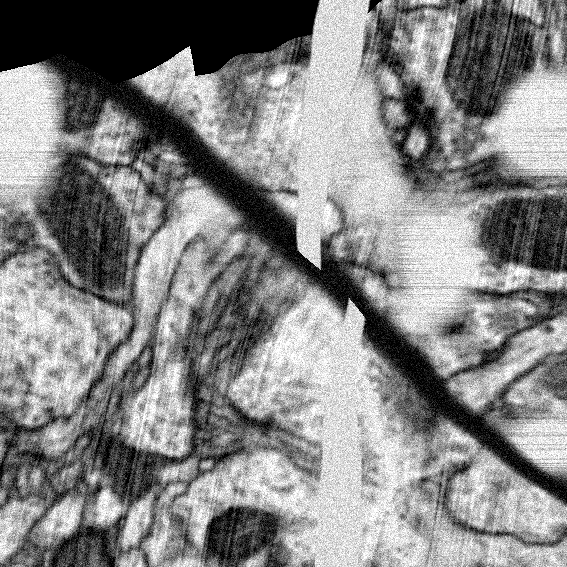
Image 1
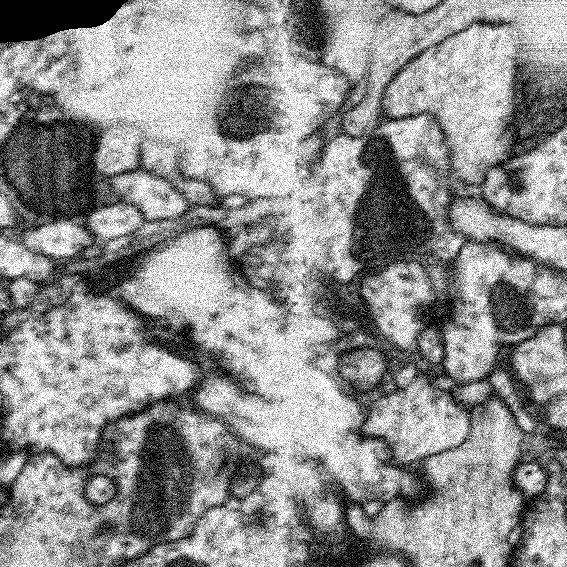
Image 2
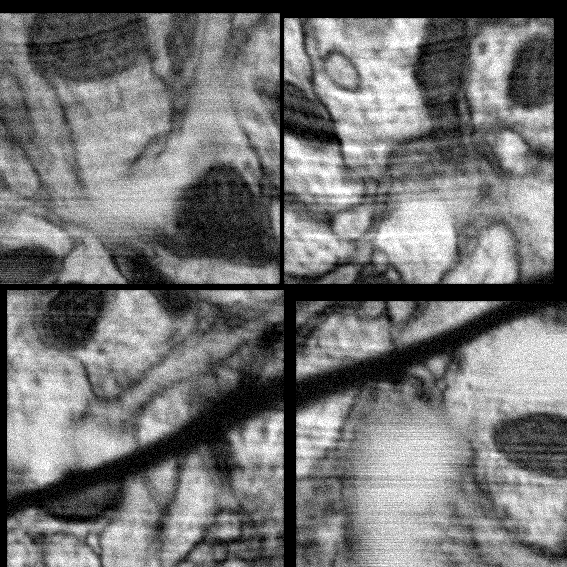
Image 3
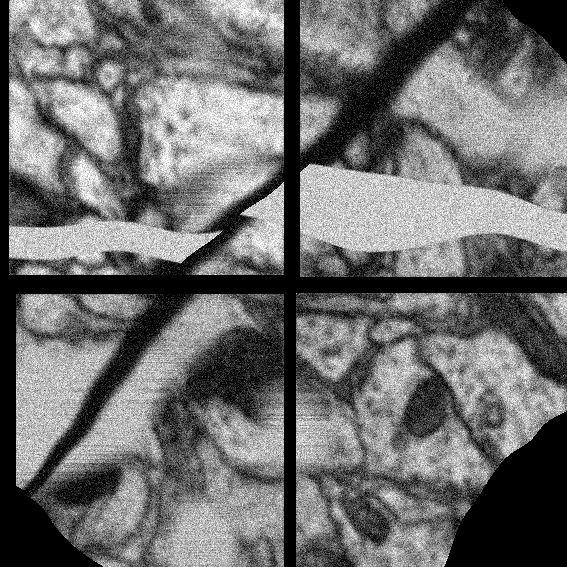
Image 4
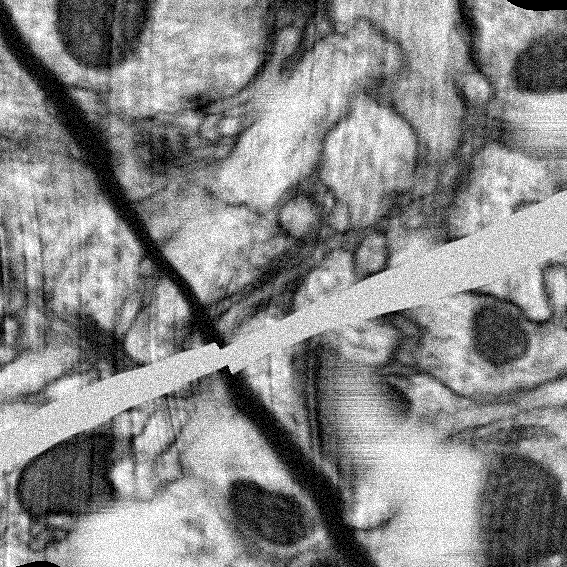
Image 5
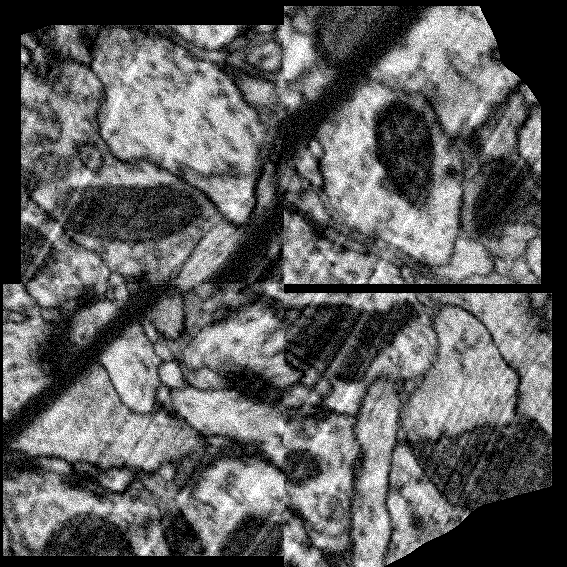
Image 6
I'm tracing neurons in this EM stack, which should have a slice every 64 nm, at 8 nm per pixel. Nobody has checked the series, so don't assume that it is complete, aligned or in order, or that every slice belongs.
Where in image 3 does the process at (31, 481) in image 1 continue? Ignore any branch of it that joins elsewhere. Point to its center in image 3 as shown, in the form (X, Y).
(225, 527)

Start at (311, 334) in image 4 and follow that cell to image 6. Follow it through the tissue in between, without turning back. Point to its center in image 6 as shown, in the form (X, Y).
(245, 347)

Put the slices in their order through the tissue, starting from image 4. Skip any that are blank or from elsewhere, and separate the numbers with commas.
4, 3, 5, 2, 6, 1

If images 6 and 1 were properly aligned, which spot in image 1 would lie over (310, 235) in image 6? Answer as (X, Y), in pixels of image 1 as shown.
(267, 413)

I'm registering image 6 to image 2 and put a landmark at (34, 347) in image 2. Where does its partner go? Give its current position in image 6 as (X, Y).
(197, 86)

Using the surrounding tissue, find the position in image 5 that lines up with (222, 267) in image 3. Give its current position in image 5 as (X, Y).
(287, 403)

